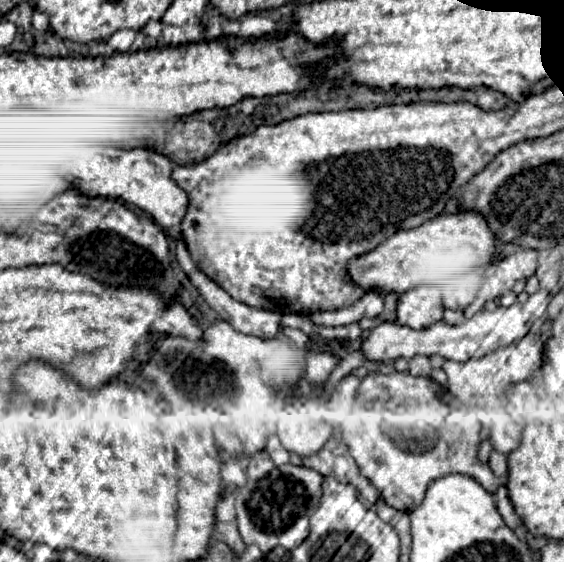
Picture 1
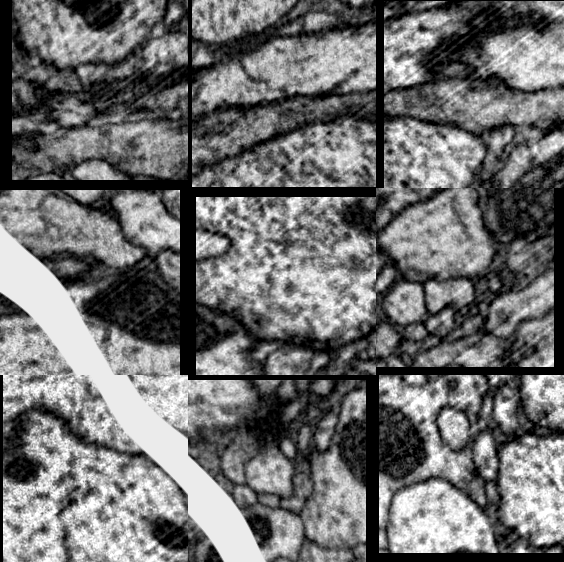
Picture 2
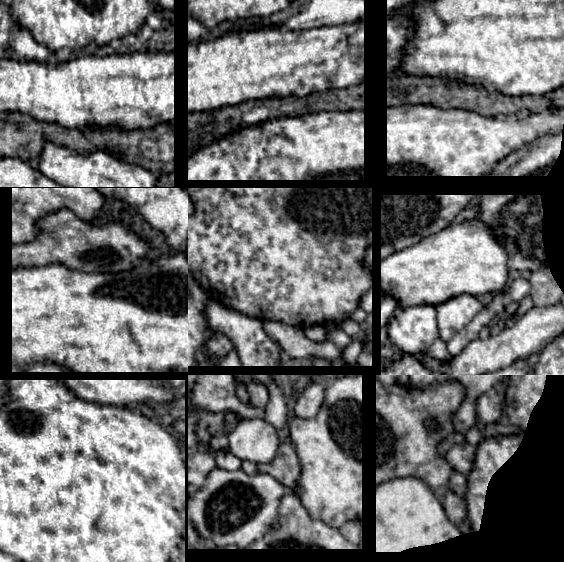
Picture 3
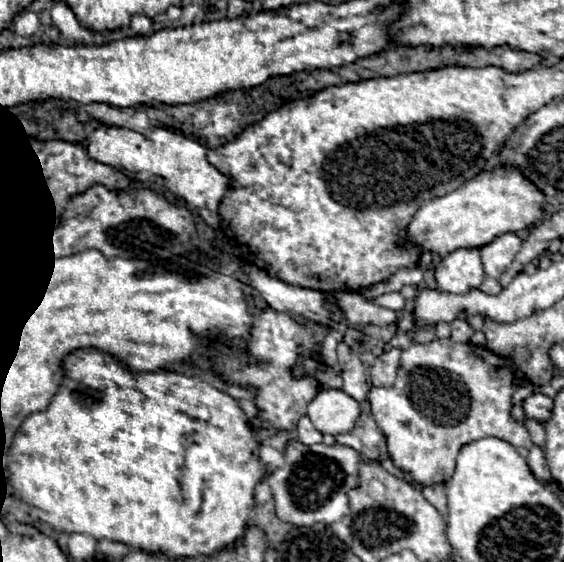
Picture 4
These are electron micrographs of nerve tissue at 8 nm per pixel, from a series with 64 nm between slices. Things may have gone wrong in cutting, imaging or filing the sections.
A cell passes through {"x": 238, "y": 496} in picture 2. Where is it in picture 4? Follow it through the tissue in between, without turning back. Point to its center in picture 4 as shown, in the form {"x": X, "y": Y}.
{"x": 306, "y": 431}

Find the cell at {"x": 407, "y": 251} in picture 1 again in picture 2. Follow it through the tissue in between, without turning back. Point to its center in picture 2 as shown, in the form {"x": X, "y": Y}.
{"x": 448, "y": 237}

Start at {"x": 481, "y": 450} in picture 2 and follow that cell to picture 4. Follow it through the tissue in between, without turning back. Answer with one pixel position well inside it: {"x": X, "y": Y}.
{"x": 539, "y": 407}

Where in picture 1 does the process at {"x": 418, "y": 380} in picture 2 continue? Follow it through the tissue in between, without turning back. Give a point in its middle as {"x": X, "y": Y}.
{"x": 420, "y": 366}

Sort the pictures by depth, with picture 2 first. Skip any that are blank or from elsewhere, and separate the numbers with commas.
2, 3, 4, 1

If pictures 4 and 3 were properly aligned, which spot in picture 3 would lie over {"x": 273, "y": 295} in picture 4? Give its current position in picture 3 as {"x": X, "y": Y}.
{"x": 214, "y": 319}

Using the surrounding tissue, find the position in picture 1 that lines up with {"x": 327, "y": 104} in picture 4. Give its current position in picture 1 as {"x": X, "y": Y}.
{"x": 300, "y": 131}

